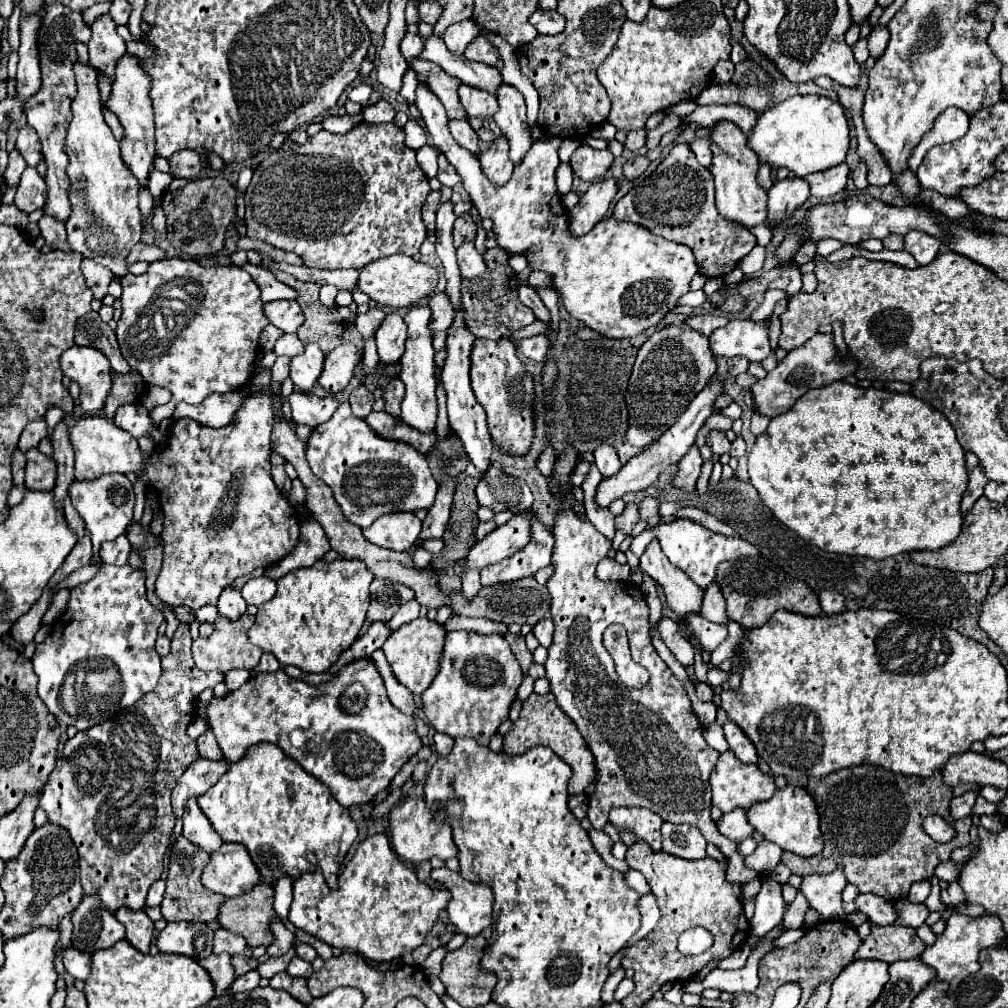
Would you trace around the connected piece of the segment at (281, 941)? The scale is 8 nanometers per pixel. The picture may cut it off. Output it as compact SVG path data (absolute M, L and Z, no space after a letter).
M272 919L270 925L272 925L270 929L274 931L274 941L272 941L272 947L268 947L268 953L270 953L272 957L284 955L284 953L290 949L290 945L292 945L294 933L290 933L284 925L280 925L278 919Z

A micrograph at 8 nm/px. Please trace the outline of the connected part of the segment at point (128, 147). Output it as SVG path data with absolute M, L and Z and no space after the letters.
M128 53L116 65L116 81L112 83L110 99L106 103L106 109L116 113L124 127L124 137L120 139L122 161L130 169L130 173L138 179L140 187L144 187L148 183L148 175L150 175L154 159L156 159L154 115L152 115L152 101L148 97L148 85L150 85L150 79L148 79L148 75L144 75L144 69L140 67L140 59Z

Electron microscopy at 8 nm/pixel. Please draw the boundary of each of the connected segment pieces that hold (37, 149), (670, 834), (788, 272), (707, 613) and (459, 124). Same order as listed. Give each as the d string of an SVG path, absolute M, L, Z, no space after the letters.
M30 125L20 127L18 139L16 139L16 149L24 155L24 159L30 167L38 167L38 163L42 161L42 145L40 145L36 131Z
M662 825L662 851L682 859L704 859L706 839L694 825Z
M796 263L794 265L786 265L786 269L782 271L782 275L770 283L770 289L782 289L788 295L798 293L800 287L802 287L802 273L800 273L800 269L798 269Z
M710 583L706 593L704 593L704 617L712 623L720 623L720 625L728 623L726 603L724 603L722 591L716 583Z
M450 121L450 133L452 137L466 149L470 149L472 155L478 155L480 147L478 147L478 135L474 133L474 129L468 125L468 121Z

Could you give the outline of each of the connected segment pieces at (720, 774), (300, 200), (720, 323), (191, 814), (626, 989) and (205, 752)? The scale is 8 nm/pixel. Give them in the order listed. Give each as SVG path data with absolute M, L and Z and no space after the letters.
M724 751L710 775L712 803L726 811L734 807L748 809L752 803L766 801L776 791L770 775L762 773L756 765L740 763L732 751Z
M360 123L356 125L352 131L344 133L344 135L334 135L328 131L320 131L316 135L312 135L304 145L296 145L292 141L284 141L284 145L276 151L272 151L270 155L266 155L260 165L254 169L254 177L246 189L246 227L248 227L248 237L252 239L262 239L266 243L270 243L272 247L284 249L284 251L292 251L296 255L300 255L304 259L304 265L314 267L314 269L360 269L364 267L364 263L370 263L372 259L380 259L380 257L388 257L394 253L404 253L414 257L422 245L422 241L426 239L426 227L422 223L422 215L420 209L424 205L424 199L428 197L430 187L428 187L428 177L424 175L424 171L420 169L418 161L416 161L416 151L408 149L404 145L404 131L400 127L396 127L394 123L380 123L380 125L368 125L368 123Z
M698 315L698 317L694 317L694 319L688 321L690 327L696 327L704 335L710 335L714 329L724 327L726 323L728 323L728 319L720 317L720 315Z
M196 797L188 799L186 809L184 809L184 815L182 815L182 821L184 821L184 835L194 845L198 845L202 849L208 849L212 853L212 851L216 851L216 847L220 847L224 843L212 831L212 825L208 823L208 817L200 811L200 807L196 803Z
M626 977L626 979L622 979L622 983L616 987L616 991L614 991L614 999L616 999L616 1001L622 1001L622 999L628 997L632 991L634 991L634 981Z
M210 729L198 737L196 745L198 745L198 755L200 757L204 757L204 759L222 759L222 751L220 751L220 747L216 743L216 737Z

